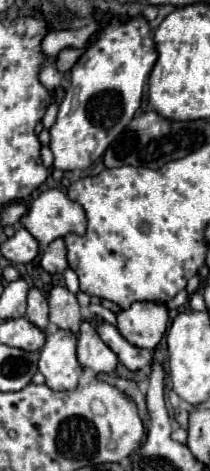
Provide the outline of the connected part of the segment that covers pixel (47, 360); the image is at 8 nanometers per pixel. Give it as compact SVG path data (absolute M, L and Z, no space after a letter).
M52 329L40 351L38 371L54 391L72 389L80 383L84 367L76 359L76 335L64 329Z

